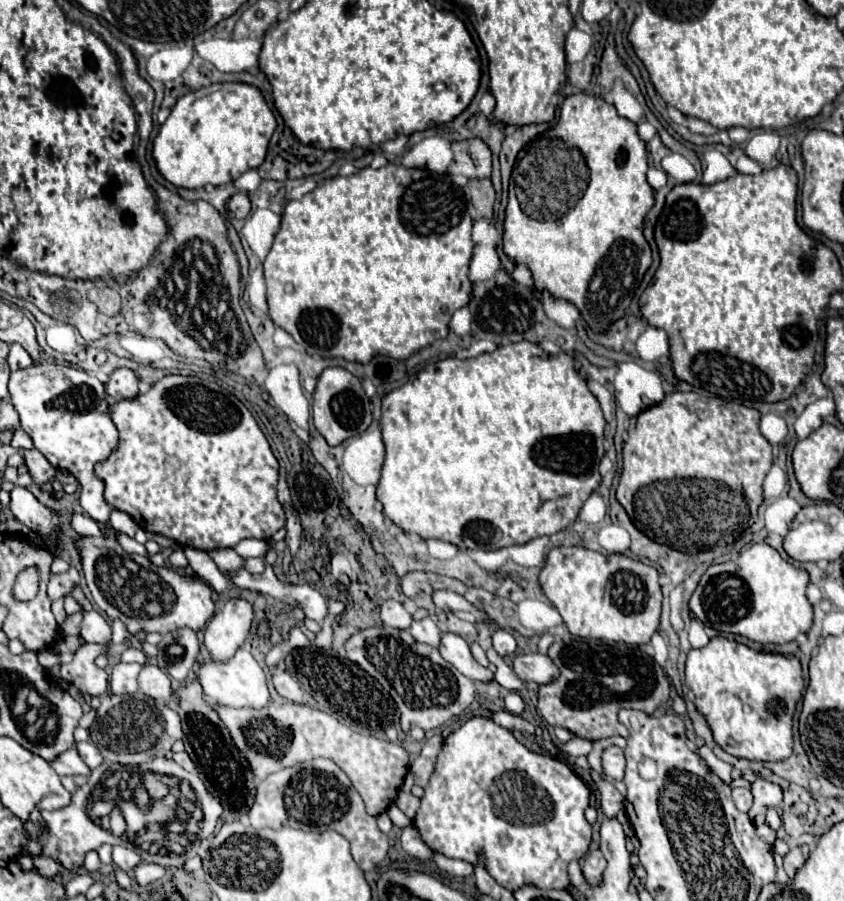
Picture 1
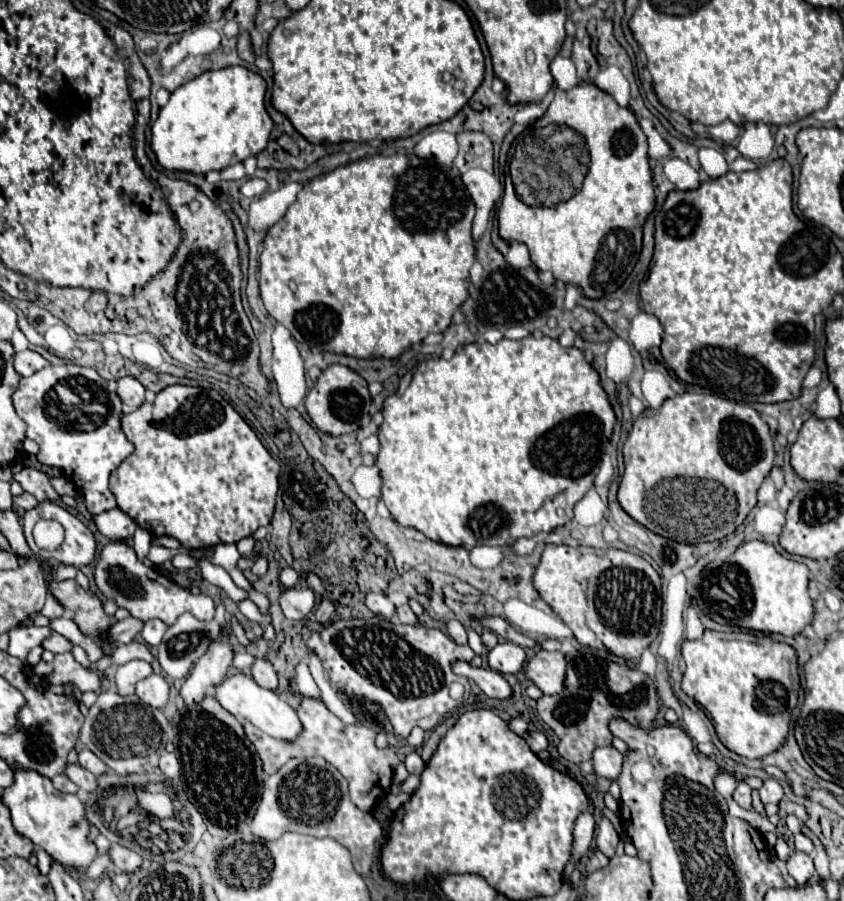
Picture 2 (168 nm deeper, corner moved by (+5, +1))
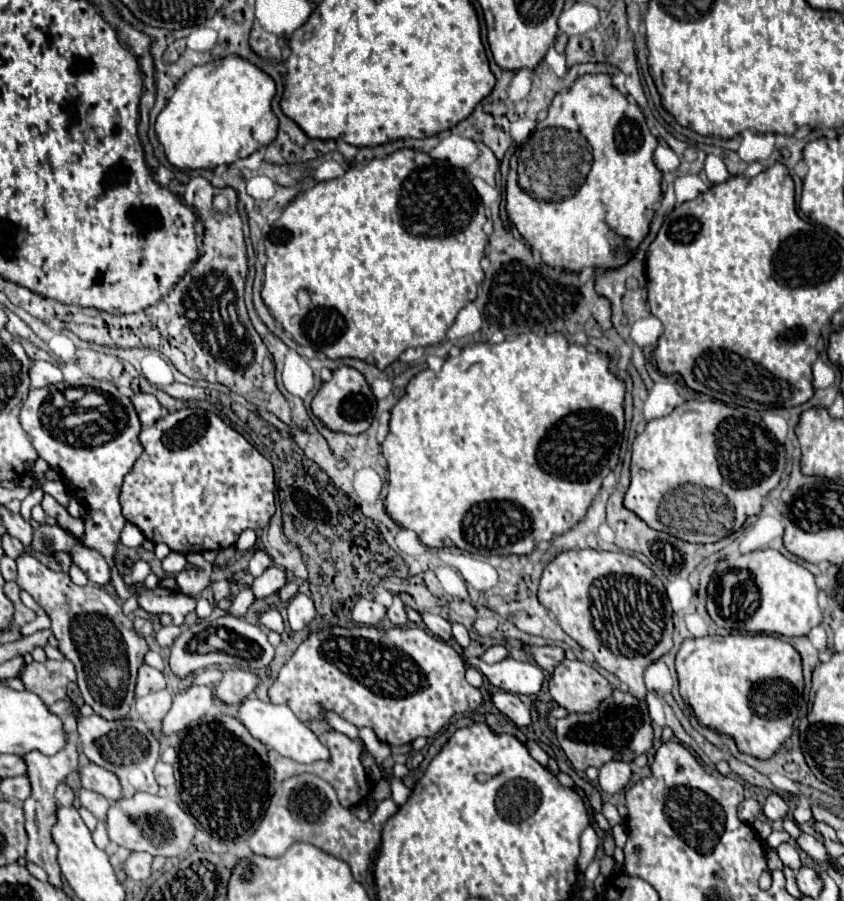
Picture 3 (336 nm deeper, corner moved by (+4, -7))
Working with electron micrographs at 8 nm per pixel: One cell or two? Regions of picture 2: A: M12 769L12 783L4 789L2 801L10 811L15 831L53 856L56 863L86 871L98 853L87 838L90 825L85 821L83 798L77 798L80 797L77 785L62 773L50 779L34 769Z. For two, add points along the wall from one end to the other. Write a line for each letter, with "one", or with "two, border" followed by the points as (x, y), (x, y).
A: two, border (52, 779), (51, 783), (57, 789), (78, 794)

